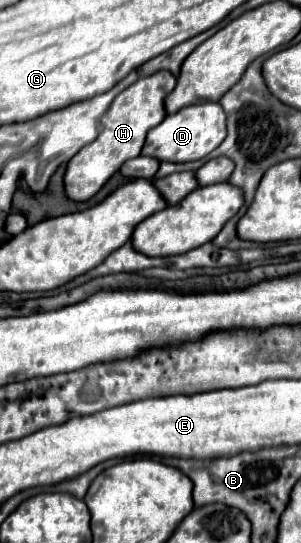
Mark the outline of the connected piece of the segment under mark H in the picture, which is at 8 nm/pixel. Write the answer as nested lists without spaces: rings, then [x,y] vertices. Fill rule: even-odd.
[[[160,70],[148,78],[140,78],[124,92],[120,92],[110,108],[104,112],[100,120],[100,136],[84,146],[66,168],[64,188],[70,200],[86,202],[90,200],[118,170],[126,160],[140,156],[148,130],[152,130],[160,120],[164,120],[164,98],[174,90],[176,78],[168,70]]]

